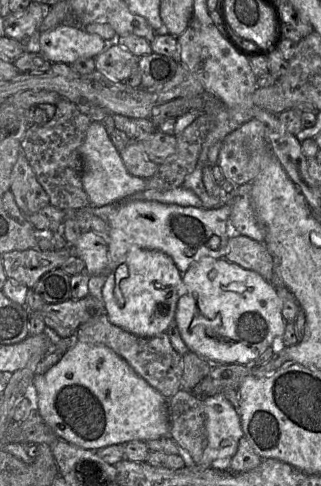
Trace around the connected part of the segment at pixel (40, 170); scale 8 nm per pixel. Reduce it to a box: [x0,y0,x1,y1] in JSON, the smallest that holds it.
[21,98,92,211]

